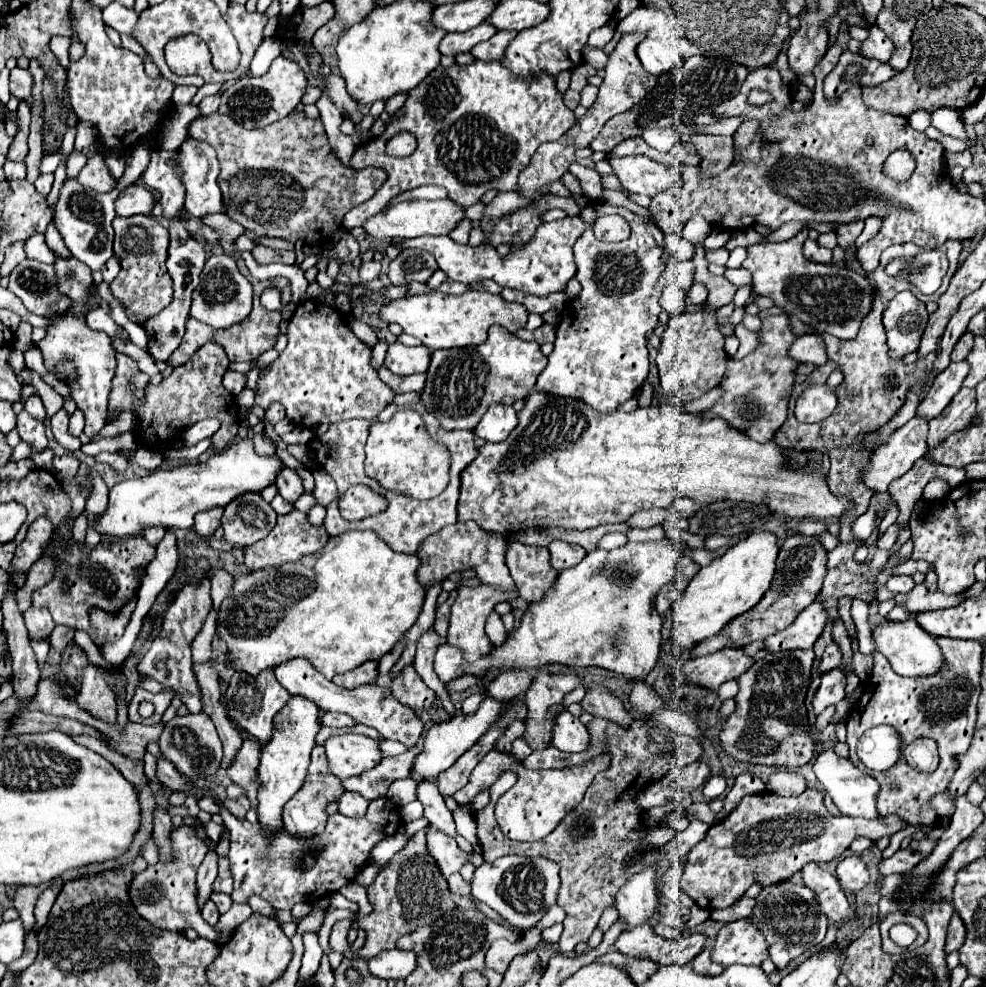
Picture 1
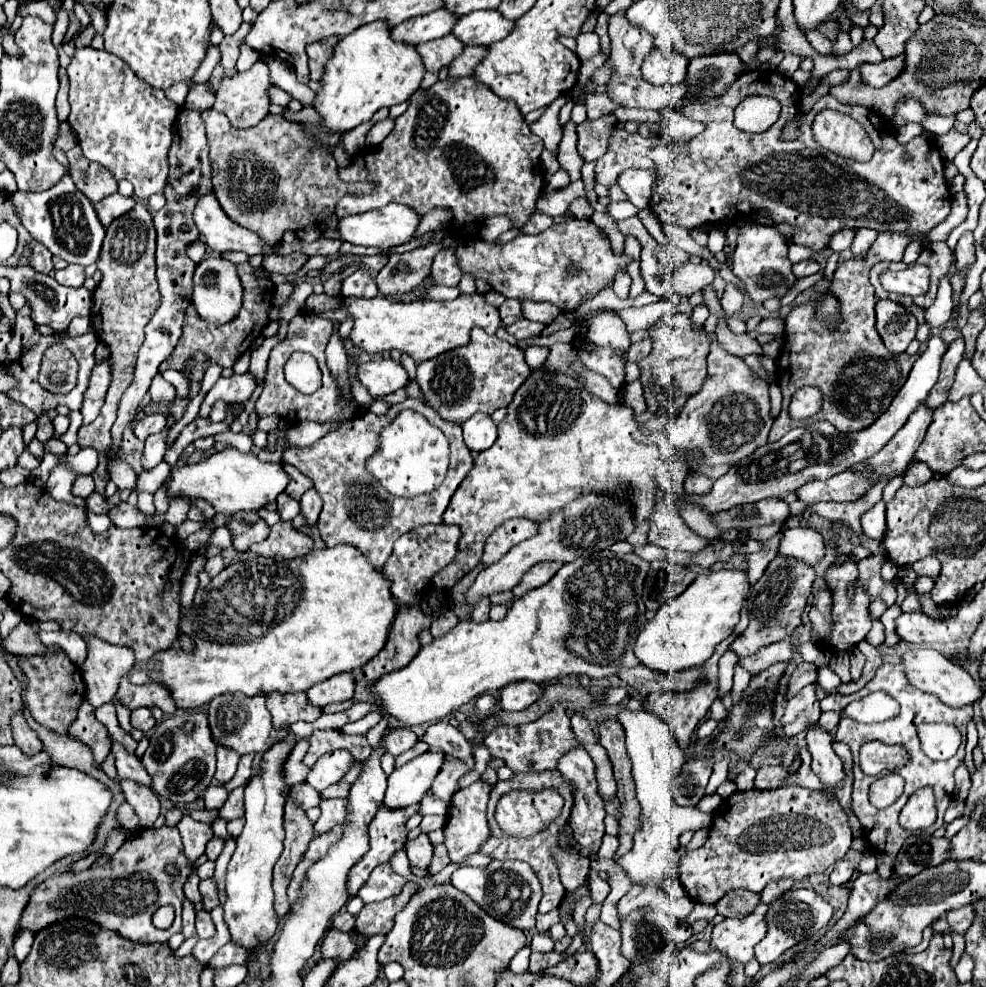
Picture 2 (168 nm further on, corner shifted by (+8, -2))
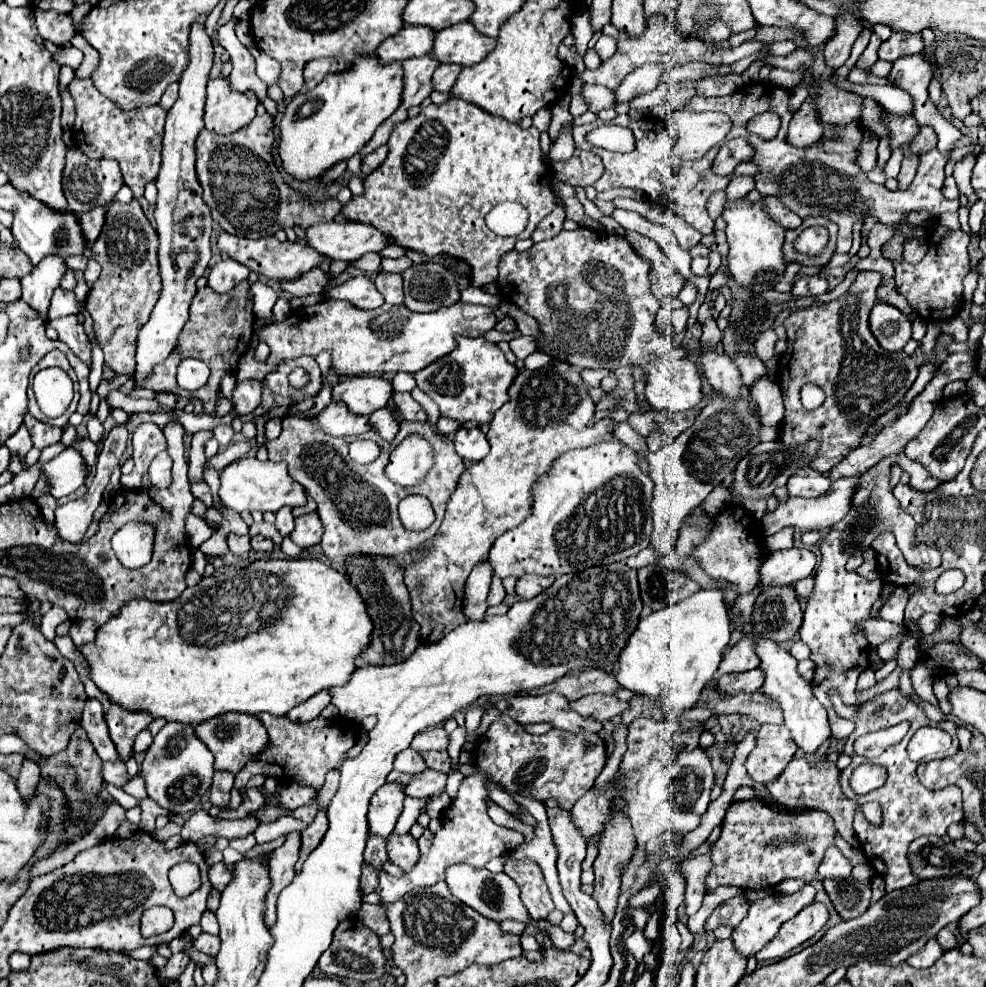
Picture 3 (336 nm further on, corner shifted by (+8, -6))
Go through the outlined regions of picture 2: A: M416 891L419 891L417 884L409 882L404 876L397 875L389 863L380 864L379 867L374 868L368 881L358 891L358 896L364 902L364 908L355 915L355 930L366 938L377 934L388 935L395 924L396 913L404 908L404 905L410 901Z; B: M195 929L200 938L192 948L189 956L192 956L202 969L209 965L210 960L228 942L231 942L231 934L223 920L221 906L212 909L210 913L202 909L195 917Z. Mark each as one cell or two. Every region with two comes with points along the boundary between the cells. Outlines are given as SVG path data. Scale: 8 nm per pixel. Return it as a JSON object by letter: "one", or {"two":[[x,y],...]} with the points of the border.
{"A":{"two":[[408,880],[397,895],[380,901],[364,903]]},"B":{"two":[[210,913],[209,916],[215,931],[209,937],[200,939]]}}

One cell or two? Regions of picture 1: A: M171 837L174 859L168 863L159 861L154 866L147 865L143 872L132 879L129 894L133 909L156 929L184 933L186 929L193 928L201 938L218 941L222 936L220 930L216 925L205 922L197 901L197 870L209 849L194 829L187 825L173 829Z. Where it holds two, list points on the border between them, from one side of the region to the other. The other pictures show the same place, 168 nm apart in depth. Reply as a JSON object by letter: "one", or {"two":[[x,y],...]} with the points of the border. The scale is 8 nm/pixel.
{"A":"one"}

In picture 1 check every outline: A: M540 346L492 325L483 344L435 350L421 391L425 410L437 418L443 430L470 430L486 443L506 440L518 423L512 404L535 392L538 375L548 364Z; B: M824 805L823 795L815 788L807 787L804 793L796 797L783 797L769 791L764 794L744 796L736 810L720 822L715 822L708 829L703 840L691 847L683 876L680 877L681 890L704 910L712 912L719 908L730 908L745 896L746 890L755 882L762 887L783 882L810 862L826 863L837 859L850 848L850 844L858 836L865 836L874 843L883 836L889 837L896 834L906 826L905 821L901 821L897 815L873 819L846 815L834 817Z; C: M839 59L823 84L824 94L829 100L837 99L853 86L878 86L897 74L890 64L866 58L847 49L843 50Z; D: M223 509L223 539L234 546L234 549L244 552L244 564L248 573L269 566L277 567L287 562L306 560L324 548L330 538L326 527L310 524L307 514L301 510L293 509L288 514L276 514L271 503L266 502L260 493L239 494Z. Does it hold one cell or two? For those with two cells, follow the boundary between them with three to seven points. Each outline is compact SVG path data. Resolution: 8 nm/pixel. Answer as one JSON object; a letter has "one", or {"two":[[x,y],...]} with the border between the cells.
{"A":{"two":[[511,405],[501,402],[493,403],[484,412],[472,430]]},"B":"one","C":"one","D":{"two":[[279,515],[265,537],[240,548]]}}

